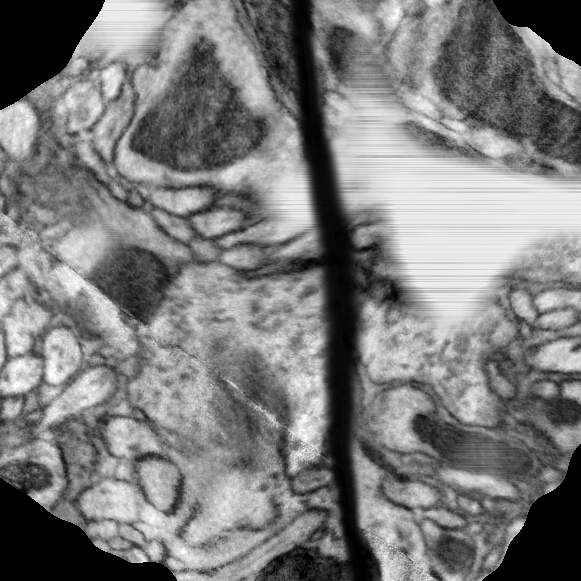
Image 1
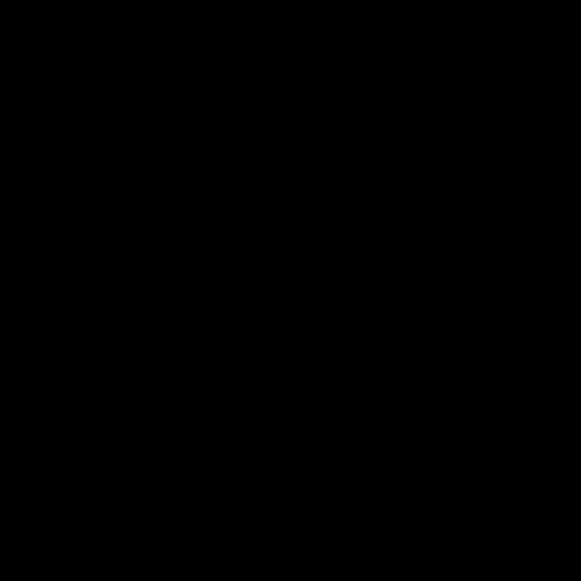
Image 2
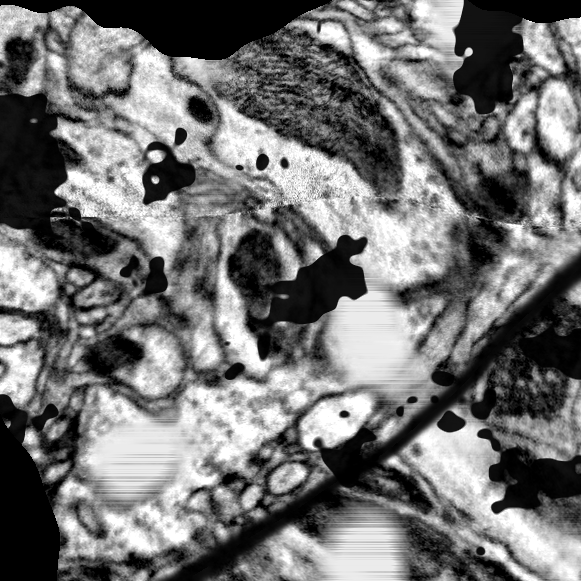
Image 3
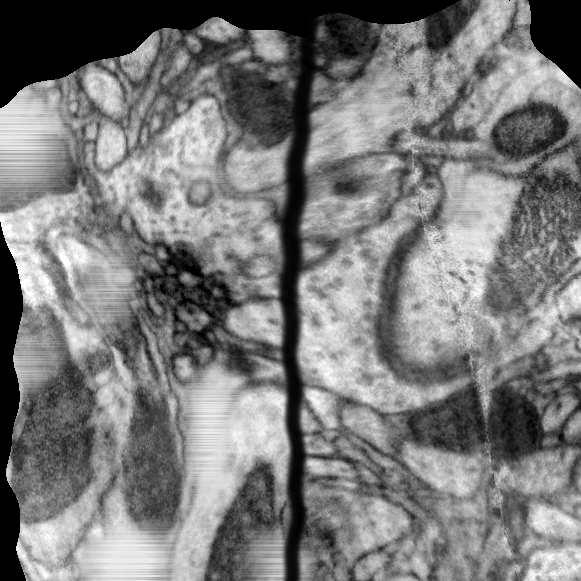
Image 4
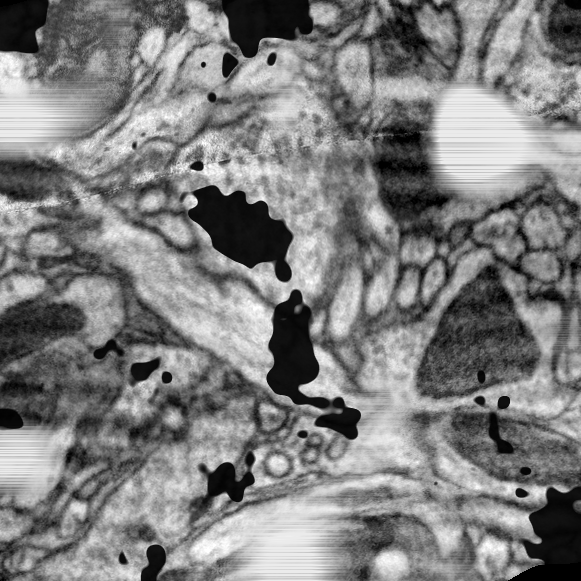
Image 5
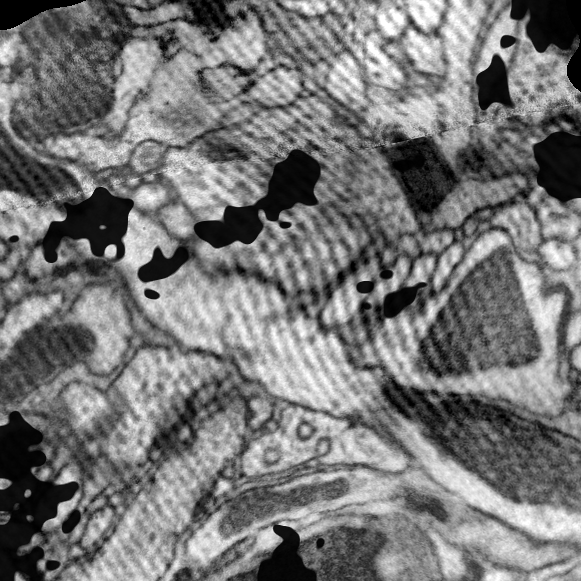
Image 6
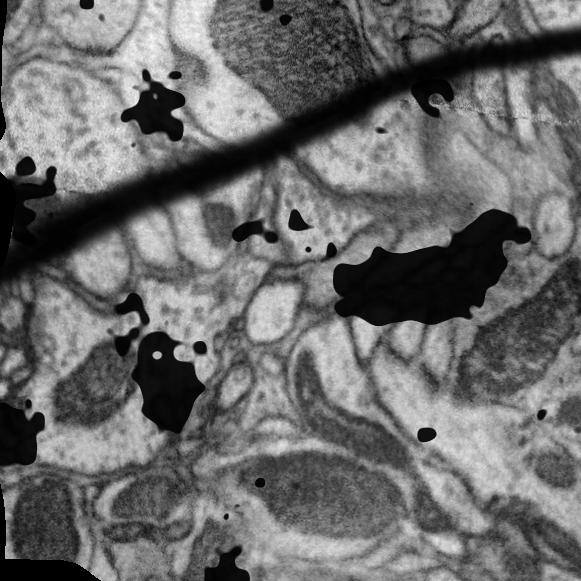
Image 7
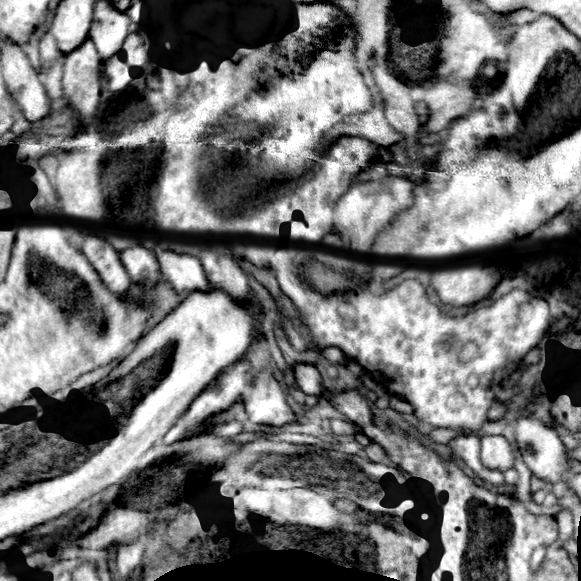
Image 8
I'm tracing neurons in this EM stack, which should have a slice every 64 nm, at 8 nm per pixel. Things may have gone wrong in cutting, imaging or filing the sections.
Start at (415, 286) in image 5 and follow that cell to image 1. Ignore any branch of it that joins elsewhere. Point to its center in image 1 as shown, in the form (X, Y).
(208, 224)

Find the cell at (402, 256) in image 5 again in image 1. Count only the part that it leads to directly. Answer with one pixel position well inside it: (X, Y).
(179, 228)

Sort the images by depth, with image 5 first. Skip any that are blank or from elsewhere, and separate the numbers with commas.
5, 6, 1, 8, 4, 3, 7

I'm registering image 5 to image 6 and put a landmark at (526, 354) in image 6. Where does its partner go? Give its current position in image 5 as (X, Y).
(524, 365)

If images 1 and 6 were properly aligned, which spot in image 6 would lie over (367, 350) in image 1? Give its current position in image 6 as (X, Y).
(168, 359)

